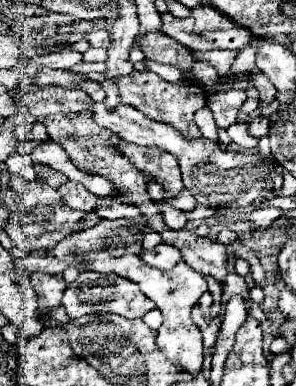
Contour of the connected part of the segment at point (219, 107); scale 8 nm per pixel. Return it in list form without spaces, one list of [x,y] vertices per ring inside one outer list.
[[[233,89],[227,93],[215,93],[209,95],[207,105],[215,115],[215,123],[219,129],[227,129],[229,125],[233,125],[237,121],[237,113],[243,105],[243,101],[247,99],[247,93],[243,89]]]

